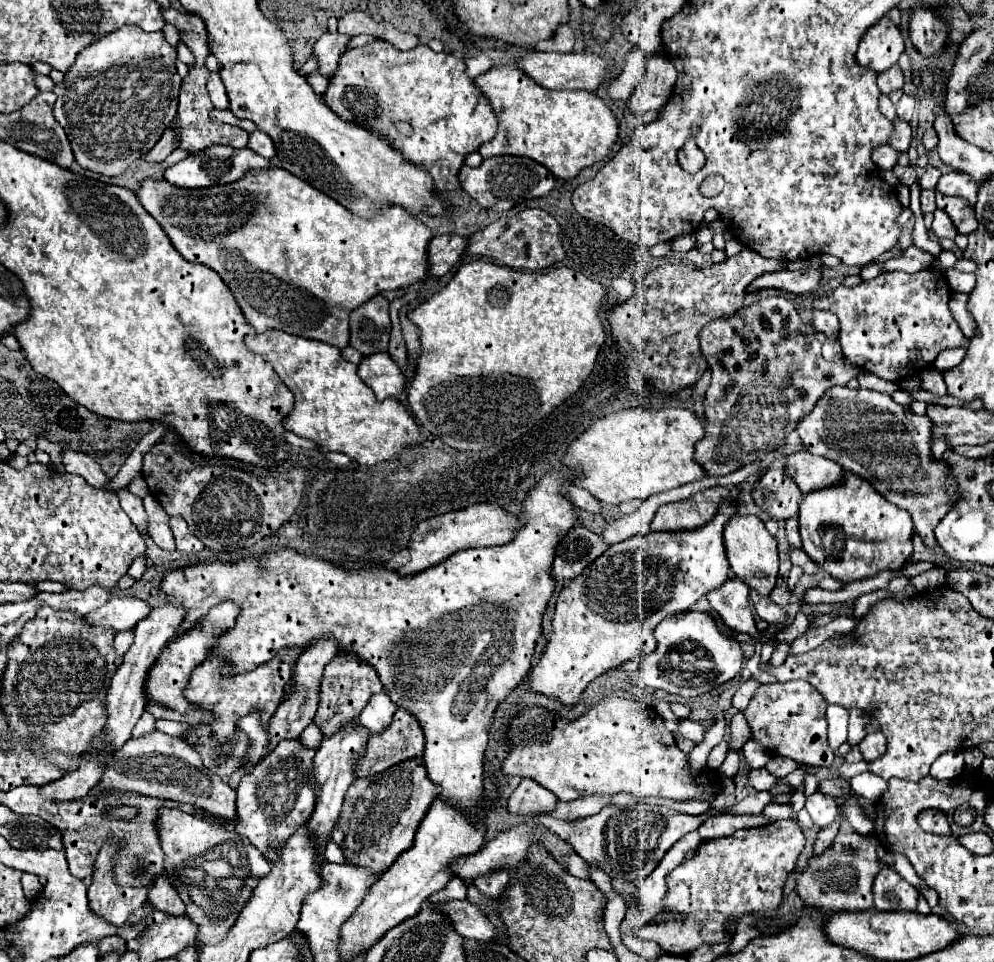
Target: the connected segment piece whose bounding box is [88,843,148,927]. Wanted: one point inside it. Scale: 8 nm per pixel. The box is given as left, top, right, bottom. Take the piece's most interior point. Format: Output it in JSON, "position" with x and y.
{"position":[114,902]}

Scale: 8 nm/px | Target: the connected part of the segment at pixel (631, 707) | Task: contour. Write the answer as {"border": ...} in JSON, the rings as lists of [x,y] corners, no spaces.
{"border":[[[606,697],[576,721],[564,721],[542,707],[526,709],[518,715],[508,731],[510,755],[502,765],[502,773],[530,777],[550,789],[560,801],[574,801],[584,795],[632,793],[636,797],[658,795],[674,801],[714,801],[720,795],[718,771],[690,771],[688,755],[676,747],[674,735],[664,727],[662,717],[640,701]]]}

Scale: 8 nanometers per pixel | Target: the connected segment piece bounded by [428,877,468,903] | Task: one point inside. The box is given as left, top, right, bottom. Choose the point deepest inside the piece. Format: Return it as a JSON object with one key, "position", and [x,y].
{"position":[455,889]}

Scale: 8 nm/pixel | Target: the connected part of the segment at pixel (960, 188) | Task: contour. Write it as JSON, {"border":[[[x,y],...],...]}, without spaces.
{"border":[[[954,171],[954,173],[942,175],[942,177],[938,179],[936,191],[940,191],[942,195],[962,195],[962,197],[966,197],[970,203],[976,203],[978,187],[976,187],[974,179],[970,179],[968,175],[962,175],[962,173]]]}

